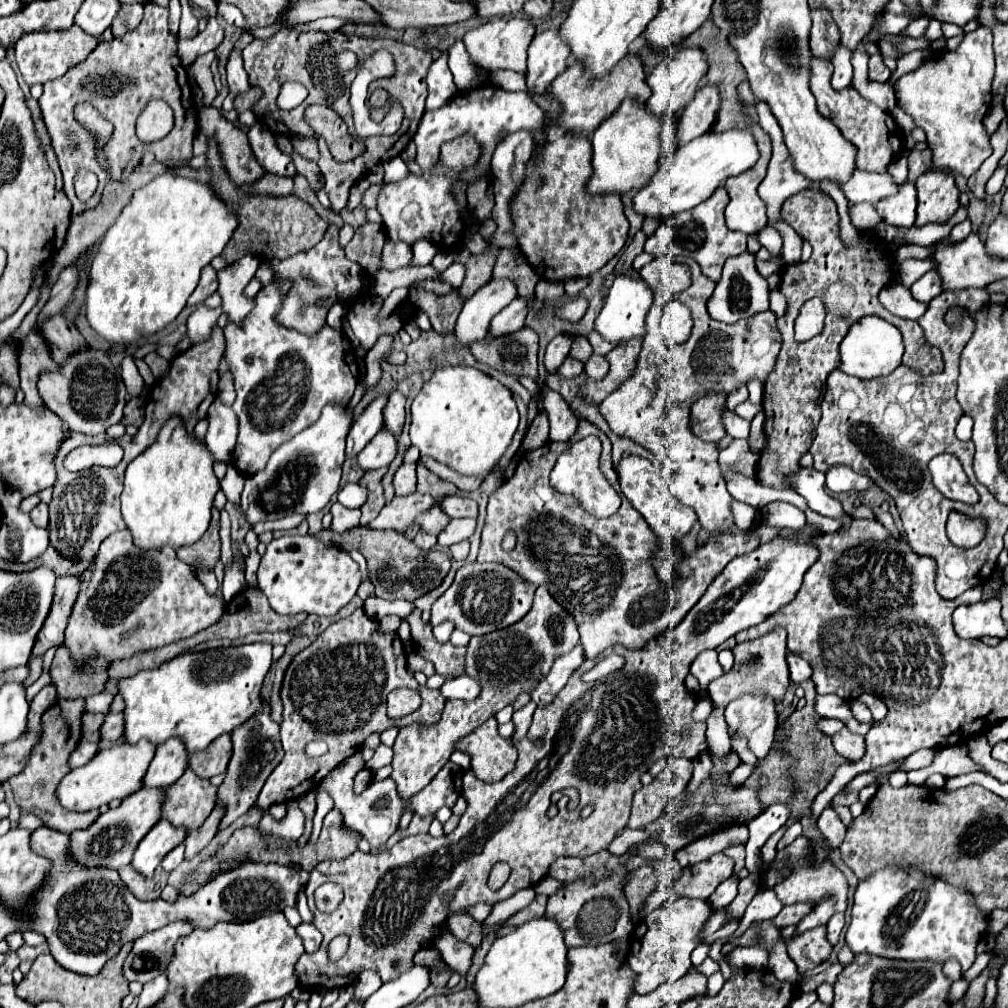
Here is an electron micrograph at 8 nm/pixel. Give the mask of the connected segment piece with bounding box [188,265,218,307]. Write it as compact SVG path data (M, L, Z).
M208 265L208 267L202 269L200 283L198 283L198 287L194 289L194 293L190 295L190 299L188 299L188 307L202 303L202 301L204 301L206 297L210 297L216 289L218 289L218 275L216 275L216 269L212 269L212 267Z

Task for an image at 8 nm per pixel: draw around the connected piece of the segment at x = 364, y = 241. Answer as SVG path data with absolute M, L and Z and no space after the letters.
M364 223L354 233L352 241L344 247L344 253L346 257L350 257L350 261L358 263L368 275L376 275L380 269L380 253L384 243L386 235L382 231L382 225Z

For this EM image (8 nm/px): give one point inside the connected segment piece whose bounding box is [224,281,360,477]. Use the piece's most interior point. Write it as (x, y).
(266, 358)

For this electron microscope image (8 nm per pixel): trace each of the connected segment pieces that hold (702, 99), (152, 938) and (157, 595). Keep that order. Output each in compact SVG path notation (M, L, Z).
M704 85L696 89L696 97L684 107L680 125L678 125L678 141L686 145L688 141L708 133L714 125L716 113L720 109L720 91L716 85Z
M174 921L158 931L146 933L144 937L136 939L132 953L128 955L122 969L124 977L128 981L140 981L140 983L146 983L158 977L162 971L166 971L178 937L188 935L192 931L194 931L194 925L190 921Z
M128 529L110 535L104 541L104 545L100 545L100 551L90 567L94 567L94 573L84 571L80 597L74 605L72 617L66 627L64 645L70 649L76 661L94 651L104 655L108 661L118 661L132 657L134 653L140 651L150 651L170 645L174 641L192 637L198 631L214 625L216 621L220 621L226 609L222 591L218 589L216 593L208 593L204 585L198 581L198 577L192 577L192 569L188 569L188 565L184 565L184 561L176 557L176 551L172 547L140 549L138 545L134 545L132 533L128 533Z

